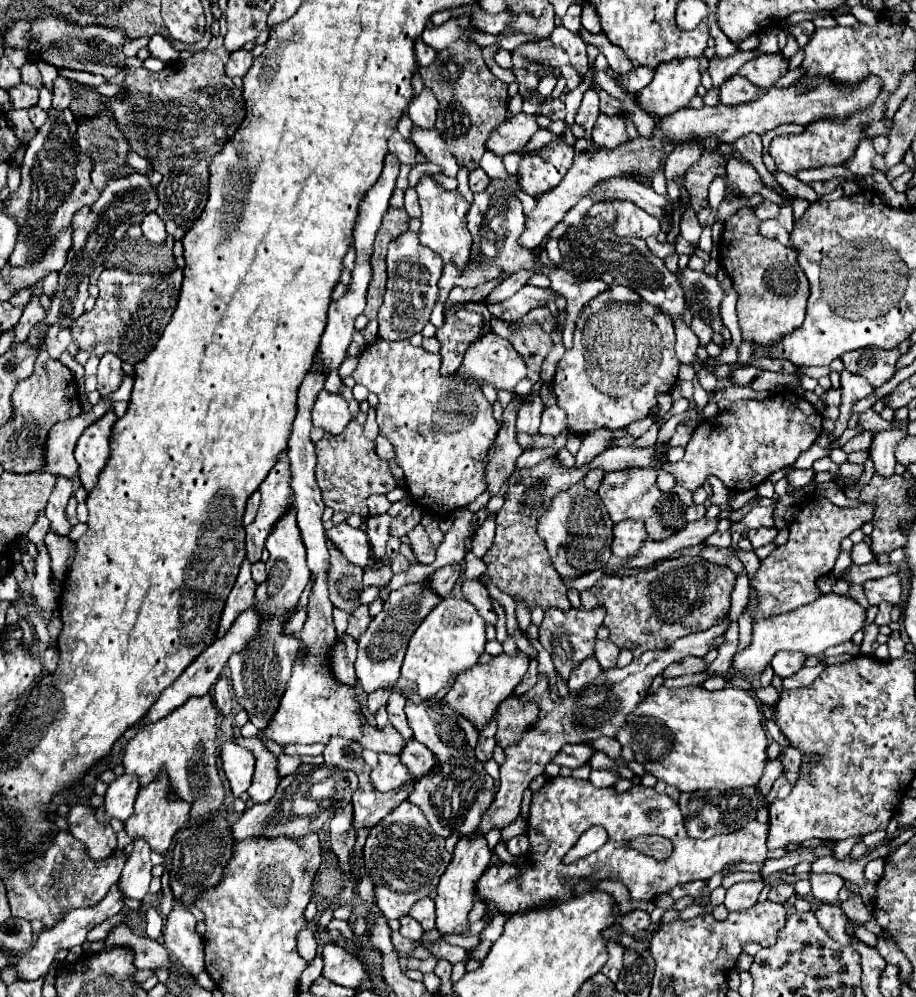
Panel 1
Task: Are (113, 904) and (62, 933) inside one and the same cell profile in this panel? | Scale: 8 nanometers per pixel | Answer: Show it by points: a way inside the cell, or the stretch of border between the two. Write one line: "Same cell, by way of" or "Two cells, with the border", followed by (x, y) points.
Same cell, by way of (87, 917)

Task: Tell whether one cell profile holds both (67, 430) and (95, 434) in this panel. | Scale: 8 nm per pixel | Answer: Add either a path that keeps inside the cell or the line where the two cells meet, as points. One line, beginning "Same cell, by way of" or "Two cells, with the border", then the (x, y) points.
Two cells, with the border (77, 475), (79, 465), (75, 458), (75, 448), (80, 435), (112, 408)

